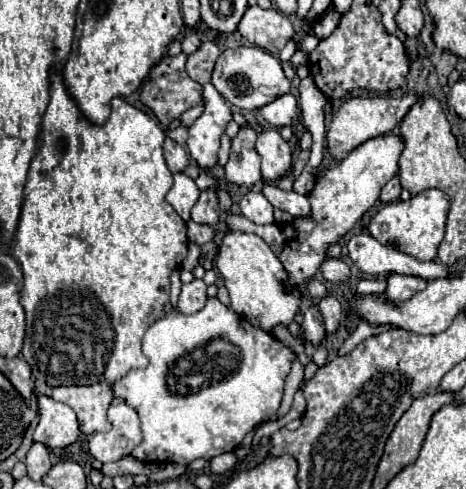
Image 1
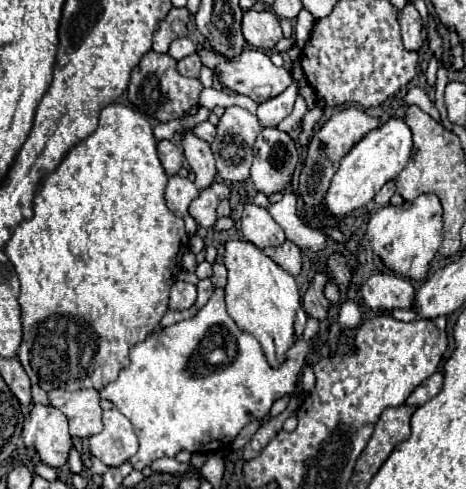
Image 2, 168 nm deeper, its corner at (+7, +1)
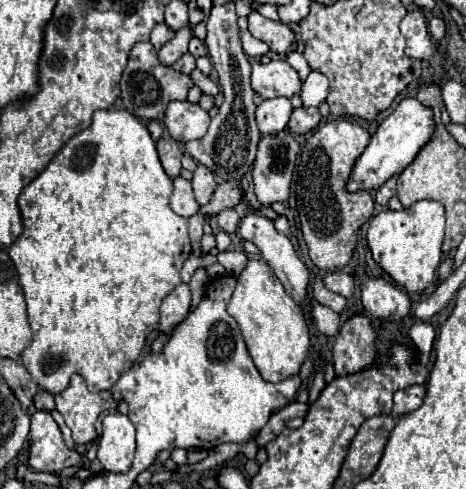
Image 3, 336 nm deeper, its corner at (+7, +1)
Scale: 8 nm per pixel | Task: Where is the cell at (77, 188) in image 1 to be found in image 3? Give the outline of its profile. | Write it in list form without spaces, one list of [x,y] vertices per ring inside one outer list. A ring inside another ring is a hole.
[[[97,110],[93,114],[93,122],[89,128],[73,136],[61,150],[59,154],[49,162],[49,166],[19,194],[19,210],[23,218],[23,232],[21,236],[9,246],[9,256],[19,272],[19,286],[23,288],[23,296],[27,302],[27,316],[29,324],[33,330],[33,342],[27,346],[21,354],[23,366],[29,370],[33,382],[39,384],[39,388],[59,394],[69,386],[71,374],[81,374],[87,380],[87,388],[91,392],[101,392],[101,390],[111,390],[111,386],[119,380],[121,374],[125,374],[135,360],[139,358],[145,338],[149,332],[157,328],[159,322],[159,306],[161,300],[177,286],[181,284],[179,270],[187,256],[191,254],[191,242],[187,234],[187,218],[175,214],[169,206],[169,196],[173,192],[173,180],[165,174],[157,150],[155,150],[155,140],[151,138],[149,130],[145,124],[135,118],[127,110]]]

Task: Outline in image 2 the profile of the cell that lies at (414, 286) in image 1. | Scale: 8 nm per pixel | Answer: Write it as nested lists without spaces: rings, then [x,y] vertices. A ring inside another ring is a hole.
[[[381,272],[371,276],[363,288],[363,302],[373,310],[395,310],[395,308],[411,308],[415,288],[409,278],[397,276],[393,272]]]

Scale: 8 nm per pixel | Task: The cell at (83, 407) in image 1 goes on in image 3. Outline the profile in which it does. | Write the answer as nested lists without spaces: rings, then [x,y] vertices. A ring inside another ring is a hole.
[[[79,374],[71,376],[71,386],[55,396],[57,410],[71,428],[75,444],[89,444],[97,438],[95,422],[101,412],[117,408],[111,392],[89,392]]]

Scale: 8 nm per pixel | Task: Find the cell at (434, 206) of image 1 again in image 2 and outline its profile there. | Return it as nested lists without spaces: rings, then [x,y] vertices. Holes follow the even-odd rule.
[[[421,194],[413,202],[405,202],[401,206],[383,206],[375,212],[367,224],[367,236],[375,250],[375,254],[395,272],[401,272],[409,278],[425,278],[429,270],[429,262],[433,260],[441,236],[443,236],[443,220],[441,220],[441,202],[435,194]]]

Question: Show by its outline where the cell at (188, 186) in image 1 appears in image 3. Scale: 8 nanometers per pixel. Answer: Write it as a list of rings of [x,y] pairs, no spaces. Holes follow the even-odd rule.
[[[177,176],[173,182],[175,182],[175,190],[171,194],[171,210],[179,216],[185,216],[185,218],[197,214],[199,204],[195,202],[191,180],[185,180],[185,178]]]

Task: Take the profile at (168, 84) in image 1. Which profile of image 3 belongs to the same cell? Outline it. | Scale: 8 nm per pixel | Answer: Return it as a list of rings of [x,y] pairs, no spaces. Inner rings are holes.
[[[149,42],[133,44],[121,78],[121,100],[125,108],[133,112],[133,116],[143,120],[163,120],[165,108],[171,100],[187,100],[189,86],[193,86],[193,80],[187,74],[173,70],[171,66],[163,66]]]

